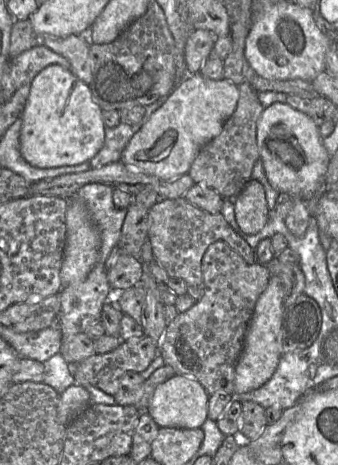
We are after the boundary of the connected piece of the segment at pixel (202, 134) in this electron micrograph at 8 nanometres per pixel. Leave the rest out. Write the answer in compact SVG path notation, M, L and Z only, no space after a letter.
M196 73L183 80L125 147L120 162L161 179L188 174L200 150L217 137L234 113L239 98L233 82L211 80Z

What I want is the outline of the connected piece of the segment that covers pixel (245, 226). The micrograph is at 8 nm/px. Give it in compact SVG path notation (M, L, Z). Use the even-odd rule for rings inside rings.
M250 180L237 195L235 218L240 229L248 235L258 233L269 220L265 190L257 180Z

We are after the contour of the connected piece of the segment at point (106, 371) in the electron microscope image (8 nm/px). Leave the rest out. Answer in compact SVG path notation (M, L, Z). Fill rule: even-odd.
M147 336L133 337L123 341L114 351L95 354L76 365L75 385L82 387L90 384L106 394L114 396L119 389L120 381L127 372L142 373L159 354L159 347Z

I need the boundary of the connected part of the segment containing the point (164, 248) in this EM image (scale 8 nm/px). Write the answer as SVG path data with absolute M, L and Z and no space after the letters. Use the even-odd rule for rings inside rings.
M184 197L159 200L149 210L147 241L152 246L154 258L159 261L161 266L168 273L169 277L183 279L187 284L187 294L196 302L199 301L204 295L204 282L201 264L203 256L211 244L217 241L225 242L235 252L237 252L246 263L254 264L257 262L255 249L251 248L250 245L233 230L221 213L211 214L189 203L184 199Z

